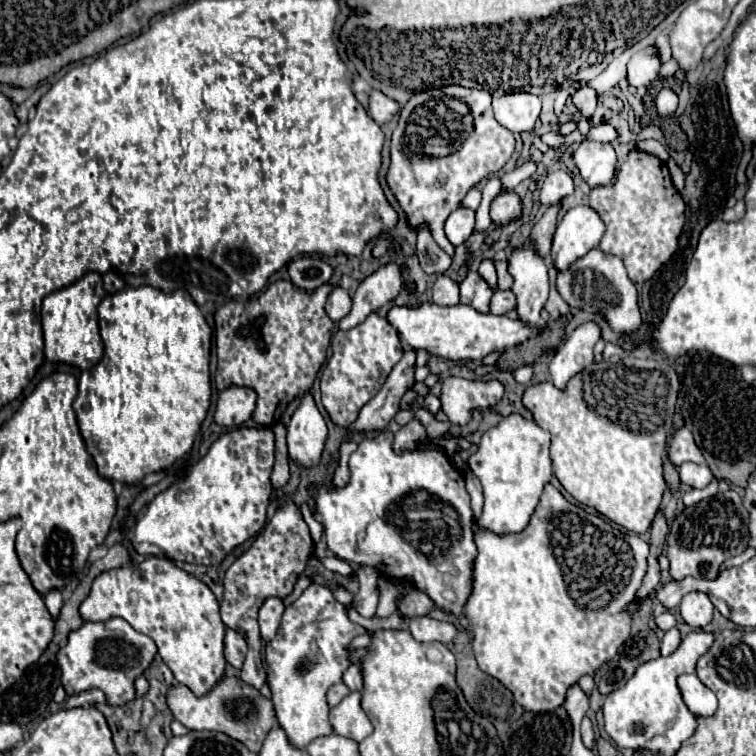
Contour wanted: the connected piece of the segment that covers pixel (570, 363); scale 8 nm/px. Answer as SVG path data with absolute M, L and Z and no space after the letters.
M585 322L573 330L567 342L557 350L549 364L551 382L563 390L567 382L593 362L593 346L601 338L601 330L595 322Z

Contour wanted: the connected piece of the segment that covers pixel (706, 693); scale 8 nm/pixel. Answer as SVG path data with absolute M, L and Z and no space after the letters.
M683 674L677 680L687 708L699 716L711 716L717 710L717 696L695 676Z

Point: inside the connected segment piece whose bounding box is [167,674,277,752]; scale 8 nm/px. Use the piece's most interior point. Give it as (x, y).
(217, 710)

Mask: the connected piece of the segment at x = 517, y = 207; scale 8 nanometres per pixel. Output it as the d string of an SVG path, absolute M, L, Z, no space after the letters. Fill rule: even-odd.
M501 190L493 200L491 200L491 222L495 226L507 226L509 222L521 218L521 196L513 190Z

